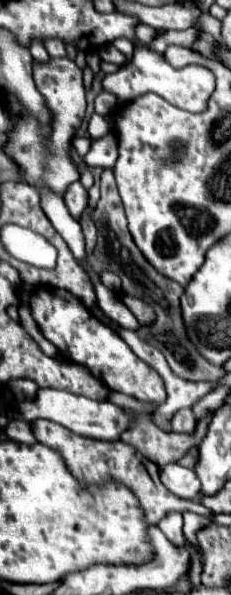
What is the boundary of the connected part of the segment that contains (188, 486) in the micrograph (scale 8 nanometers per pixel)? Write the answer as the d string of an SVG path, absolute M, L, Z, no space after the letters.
M170 463L164 467L164 487L168 487L168 491L172 491L176 497L194 499L198 497L200 481L194 469L186 469L178 463Z

